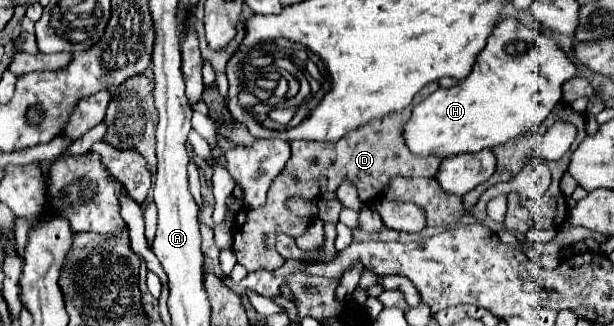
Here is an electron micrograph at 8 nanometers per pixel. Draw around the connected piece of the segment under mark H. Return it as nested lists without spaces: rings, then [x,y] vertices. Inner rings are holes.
[[[513,18],[501,20],[487,38],[487,46],[477,54],[471,74],[463,82],[447,90],[439,88],[413,108],[411,118],[403,126],[405,146],[415,156],[449,158],[457,154],[475,154],[483,148],[495,148],[499,144],[505,144],[507,140],[539,126],[549,116],[553,106],[561,100],[563,82],[573,76],[575,64],[567,58],[567,54],[557,46],[557,42],[549,34],[529,30],[517,24]]]

